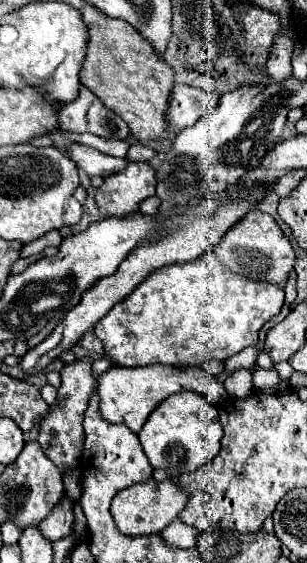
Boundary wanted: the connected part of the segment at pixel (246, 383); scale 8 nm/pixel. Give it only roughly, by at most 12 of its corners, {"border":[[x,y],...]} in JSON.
{"border":[[250,369],[234,371],[224,387],[230,397],[248,397],[252,387]]}

